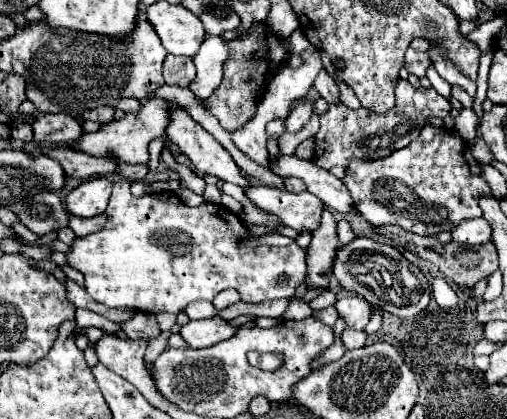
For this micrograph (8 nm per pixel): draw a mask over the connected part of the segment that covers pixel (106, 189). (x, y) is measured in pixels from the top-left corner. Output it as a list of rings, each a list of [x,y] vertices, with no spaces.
[[[93,178],[69,192],[65,204],[73,216],[91,218],[103,214],[111,196],[113,182],[109,178]]]

